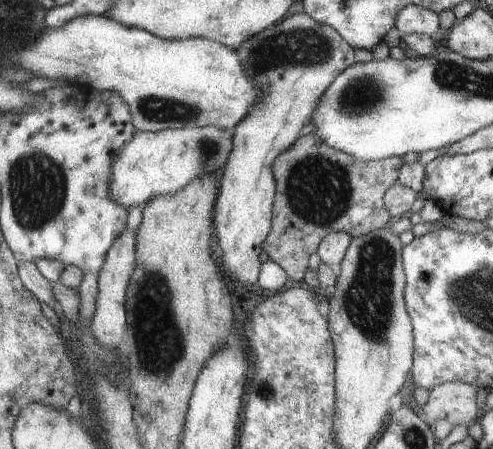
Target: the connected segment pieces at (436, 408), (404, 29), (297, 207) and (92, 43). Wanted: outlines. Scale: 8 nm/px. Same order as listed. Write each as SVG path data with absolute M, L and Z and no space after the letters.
M446 382L430 391L428 402L420 407L420 415L430 428L446 419L452 425L471 425L476 421L477 388L464 382Z
M409 4L398 14L396 25L403 34L425 34L432 36L440 30L439 14L427 8Z
M316 132L298 138L273 164L277 194L273 228L264 242L269 258L284 268L290 281L304 281L310 254L320 248L320 240L328 234L344 231L354 238L386 227L392 216L382 196L398 180L404 163L402 157L362 161L342 154L322 142Z
M90 15L80 16L66 22L61 28L46 28L45 32L42 32L42 36L28 48L22 48L20 52L16 54L8 54L8 62L4 64L10 64L16 66L16 68L24 69L28 73L36 74L40 78L47 80L66 80L70 84L81 84L84 86L94 87L96 90L108 90L119 92L125 99L126 104L130 106L130 112L133 114L133 123L136 130L140 132L158 132L161 130L168 130L169 128L192 128L193 126L205 127L215 126L216 128L235 128L245 117L250 113L250 110L254 108L256 100L260 100L257 95L256 84L246 76L246 71L242 68L241 58L238 58L238 51L233 47L227 47L223 44L218 44L209 38L204 37L190 37L180 40L168 40L166 38L158 38L154 34L150 34L148 30L142 30L142 28L136 28L136 26L124 26L120 22L116 22L114 18L106 18L104 15Z

